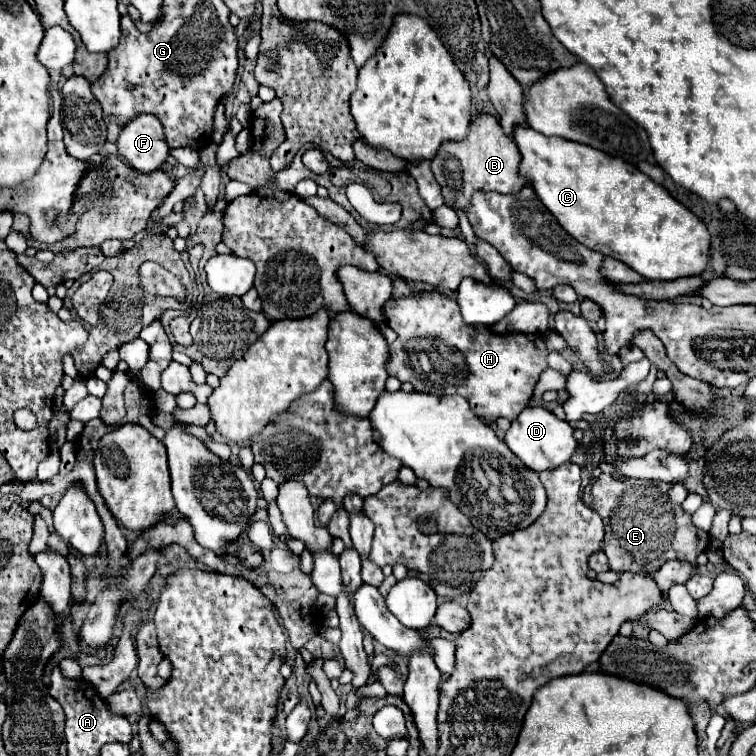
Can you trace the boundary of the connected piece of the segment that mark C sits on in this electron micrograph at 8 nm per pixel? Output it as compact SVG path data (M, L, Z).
M518 127L518 131L514 133L514 141L522 153L520 173L534 185L536 195L558 219L562 229L578 243L602 255L620 259L644 279L672 281L680 277L702 275L706 271L710 259L710 233L702 219L680 205L662 185L652 181L634 165L592 147L570 143L560 137L544 137L538 131L524 127Z

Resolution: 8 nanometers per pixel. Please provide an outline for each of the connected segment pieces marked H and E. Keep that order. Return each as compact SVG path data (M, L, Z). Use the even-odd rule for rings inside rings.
M432 289L428 295L408 295L408 299L390 299L384 307L386 323L398 333L398 339L390 345L390 357L386 363L388 375L400 383L410 381L418 393L462 395L472 411L494 423L498 417L514 421L518 413L528 405L540 373L548 367L546 343L538 335L508 333L496 335L488 327L472 327L464 323L456 299ZM436 347L448 347L446 355L436 353ZM436 365L446 365L446 377L430 379Z
M602 473L592 485L592 509L604 521L602 551L608 557L610 569L632 573L654 573L668 559L696 561L698 553L706 551L710 535L692 523L692 515L682 509L688 491L680 483L648 483L638 479L616 481Z

